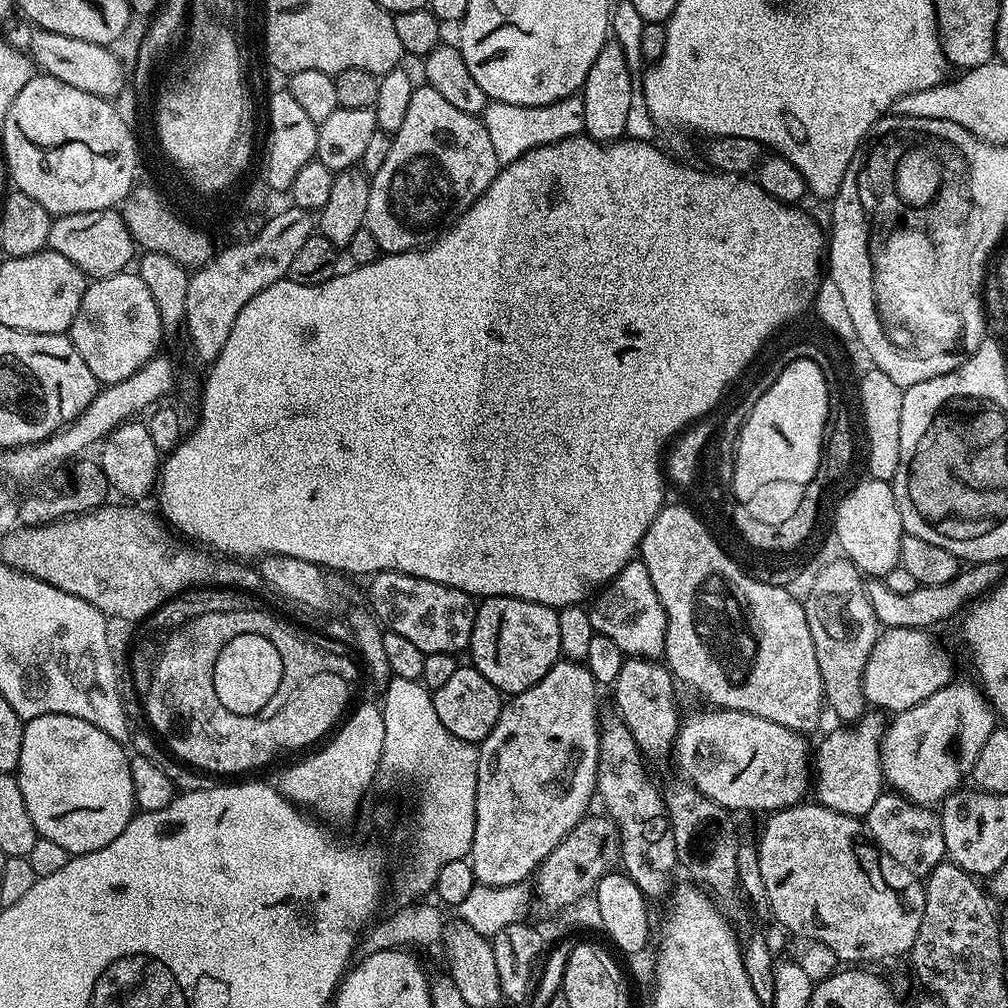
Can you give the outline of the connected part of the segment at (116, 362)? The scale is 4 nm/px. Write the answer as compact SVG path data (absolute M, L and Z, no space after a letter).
M125 270L110 277L93 279L82 294L82 306L74 314L70 329L73 346L82 354L82 362L90 366L90 374L101 385L130 378L146 361L161 351L160 315L146 282L135 271Z

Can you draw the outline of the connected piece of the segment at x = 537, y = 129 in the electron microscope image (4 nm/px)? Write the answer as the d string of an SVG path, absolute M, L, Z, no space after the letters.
M582 95L567 96L558 102L546 106L514 106L510 102L493 100L484 107L482 119L486 134L490 134L490 143L494 145L494 154L498 154L501 166L522 158L532 148L541 148L571 136L584 132L586 113L582 106Z

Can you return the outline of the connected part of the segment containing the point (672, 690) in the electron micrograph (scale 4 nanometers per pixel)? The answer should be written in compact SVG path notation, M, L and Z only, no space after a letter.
M625 659L614 683L616 708L621 720L630 730L641 753L649 757L671 753L680 730L681 717L676 717L676 688L674 677L659 659Z

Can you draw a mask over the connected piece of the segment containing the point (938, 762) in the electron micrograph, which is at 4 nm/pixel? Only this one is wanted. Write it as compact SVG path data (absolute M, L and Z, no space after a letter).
M975 683L972 684L947 684L942 690L930 694L930 698L922 698L918 706L910 706L910 710L895 713L893 720L896 721L885 727L884 740L880 744L880 761L889 789L899 792L916 804L939 806L963 785L960 784L963 780L967 781L971 777L974 762L978 762L978 753L986 738L990 738L998 726L998 717L992 711L987 696Z

